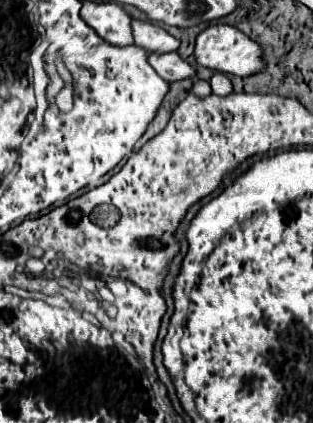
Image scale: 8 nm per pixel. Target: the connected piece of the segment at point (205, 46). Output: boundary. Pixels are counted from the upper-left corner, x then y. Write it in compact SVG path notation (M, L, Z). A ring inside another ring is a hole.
M215 24L199 32L199 36L195 38L195 60L205 68L225 72L225 74L235 74L235 76L249 76L263 68L259 44L229 24Z

